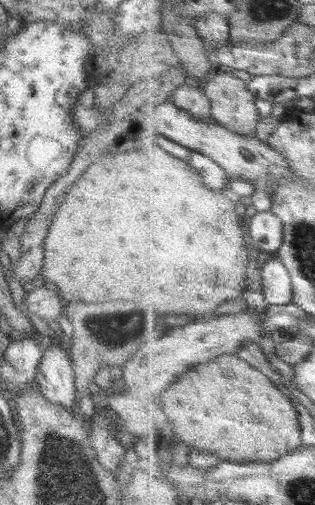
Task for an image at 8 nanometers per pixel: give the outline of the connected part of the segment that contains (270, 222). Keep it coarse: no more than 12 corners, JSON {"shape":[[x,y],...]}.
{"shape":[[272,210],[249,222],[249,238],[265,252],[285,241],[285,223]]}

